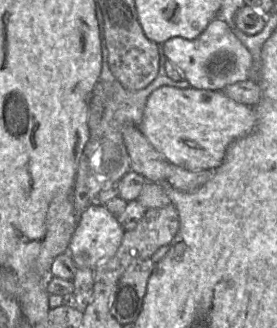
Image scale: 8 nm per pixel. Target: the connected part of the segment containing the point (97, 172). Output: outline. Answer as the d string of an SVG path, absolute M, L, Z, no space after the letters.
M97 20L99 28L99 36L101 42L102 52L102 67L100 73L100 80L111 84L112 97L108 99L107 106L103 113L100 123L95 129L95 133L91 132L89 140L84 147L81 155L78 171L76 174L75 185L73 190L73 204L76 216L76 225L82 213L93 203L96 203L99 192L111 185L118 183L121 178L131 171L131 159L127 152L122 136L122 127L125 124L133 124L139 126L141 124L144 108L148 97L161 86L171 86L181 89L193 88L186 80L174 81L170 79L165 71L165 62L167 57L164 53L164 44L158 44L159 52L159 71L154 81L146 88L139 91L130 91L125 89L113 76L108 65L108 51L106 49L105 35L102 30L104 26L100 25Z

